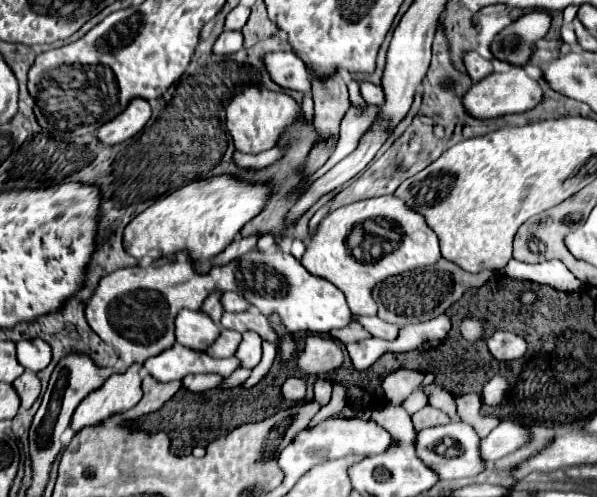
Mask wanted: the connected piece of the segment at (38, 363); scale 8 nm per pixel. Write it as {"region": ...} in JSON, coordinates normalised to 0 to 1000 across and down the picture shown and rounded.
{"region":[[[70,680],[27,688],[27,712],[30,712],[30,728],[40,740],[50,740],[54,748],[74,744],[87,724],[87,700]]]}

